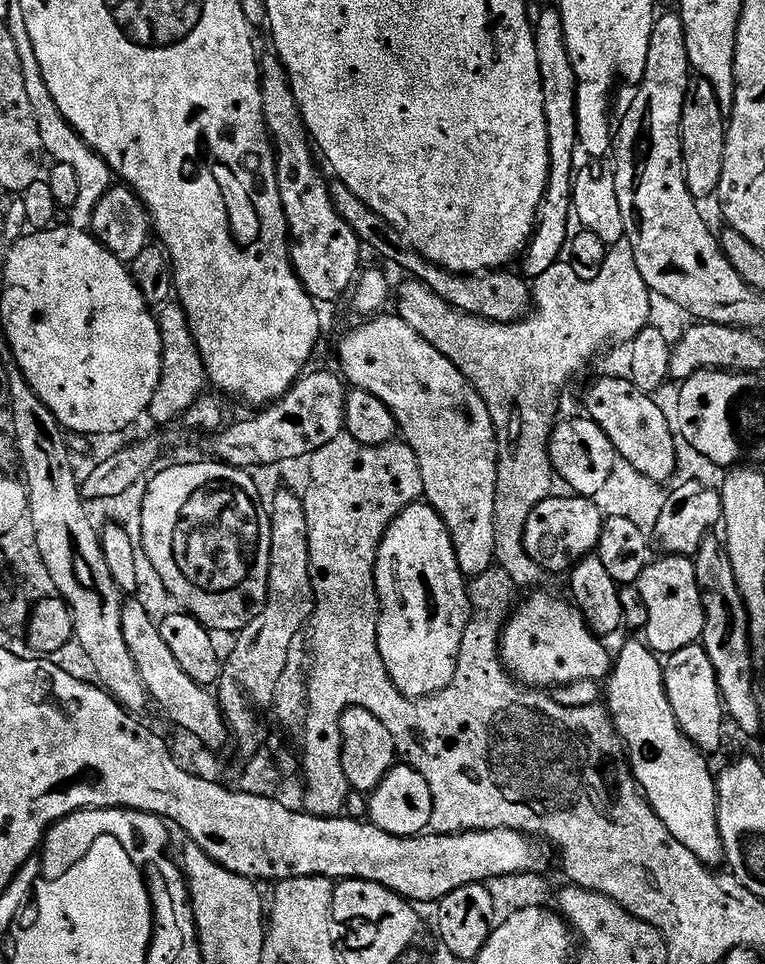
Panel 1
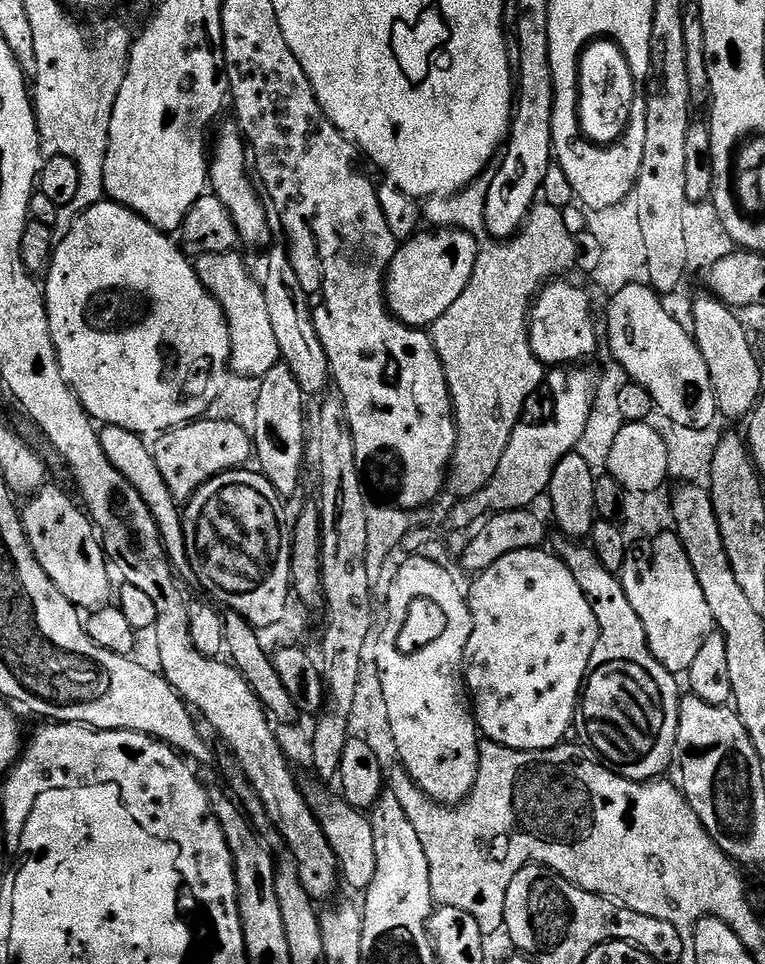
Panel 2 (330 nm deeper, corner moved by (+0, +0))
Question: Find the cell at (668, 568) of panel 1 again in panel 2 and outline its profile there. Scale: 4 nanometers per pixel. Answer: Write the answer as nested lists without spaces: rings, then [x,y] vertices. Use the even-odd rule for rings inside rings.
[[[665,531],[660,536],[633,547],[618,575],[620,585],[626,590],[626,598],[630,598],[630,606],[634,606],[634,614],[642,618],[652,657],[668,672],[687,673],[688,668],[694,666],[698,650],[702,650],[702,642],[706,642],[706,638],[714,630],[714,621],[710,606],[706,603],[706,594],[702,594],[702,586],[698,586],[698,578],[694,578],[690,558],[686,558],[686,550],[675,531]]]

